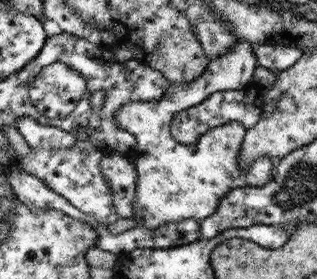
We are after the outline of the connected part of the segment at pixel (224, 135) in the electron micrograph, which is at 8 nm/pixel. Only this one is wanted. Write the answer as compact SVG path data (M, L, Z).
M240 41L235 46L229 47L229 49L231 50L228 50L228 53L211 59L208 68L198 79L171 84L164 92L164 95L154 102L128 102L121 105L113 115L115 124L137 139L137 149L135 155L132 156L139 175L137 204L133 216L139 219L139 226L143 228L153 230L160 228L162 224L189 220L190 218L200 221L205 220L217 211L221 200L230 190L246 186L259 188L272 180L272 163L270 163L270 159L258 158L248 169L241 169L242 145L247 130L239 121L228 122L219 125L217 128L209 129L196 143L188 145L174 140L170 134L170 121L179 111L197 106L216 91L245 89L252 82L254 72L258 66L255 46L249 42Z

